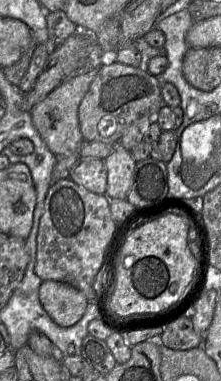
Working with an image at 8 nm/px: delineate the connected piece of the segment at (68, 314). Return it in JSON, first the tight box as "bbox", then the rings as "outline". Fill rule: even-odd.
{"bbox":[39,281,89,328],"outline":[[[42,281],[39,300],[54,323],[68,328],[79,322],[86,312],[89,301],[75,287],[57,281]]]}

